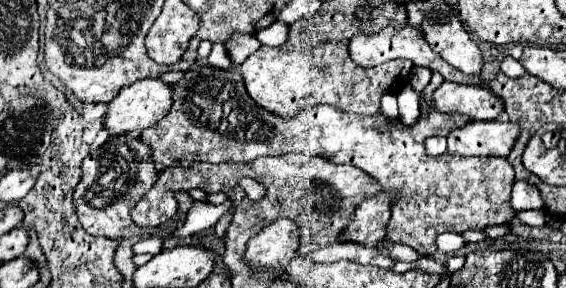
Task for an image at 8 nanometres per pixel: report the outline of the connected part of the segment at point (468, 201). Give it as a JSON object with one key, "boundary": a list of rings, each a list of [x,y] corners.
{"boundary":[[[199,61],[183,73],[177,83],[171,83],[173,89],[173,105],[169,113],[151,129],[141,133],[141,141],[151,147],[153,163],[159,167],[191,167],[197,161],[209,163],[249,163],[263,155],[287,155],[287,153],[305,153],[317,155],[337,165],[355,165],[369,173],[379,185],[381,191],[395,191],[397,197],[391,201],[391,219],[387,225],[387,239],[393,243],[403,243],[413,247],[419,255],[433,255],[437,251],[435,237],[445,231],[463,233],[467,229],[483,229],[485,225],[503,225],[509,223],[513,217],[511,209],[511,187],[515,183],[513,169],[507,159],[501,157],[459,157],[453,155],[439,155],[429,157],[425,155],[423,141],[433,135],[447,135],[451,129],[465,125],[467,119],[463,115],[445,115],[433,109],[431,93],[443,83],[443,77],[435,71],[431,83],[425,87],[425,99],[429,101],[431,109],[427,117],[419,117],[419,121],[411,129],[403,129],[403,125],[391,123],[377,113],[373,117],[367,115],[349,115],[331,105],[315,105],[299,111],[295,117],[279,117],[261,105],[257,105],[245,89],[241,73],[233,69],[217,69],[205,61]]]}

